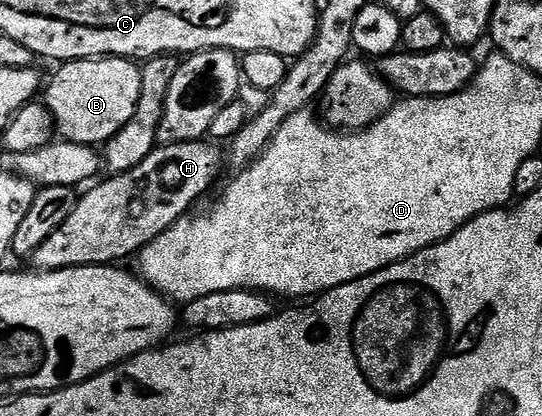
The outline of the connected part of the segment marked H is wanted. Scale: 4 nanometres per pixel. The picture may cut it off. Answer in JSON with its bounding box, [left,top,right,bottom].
[30,140,222,272]

